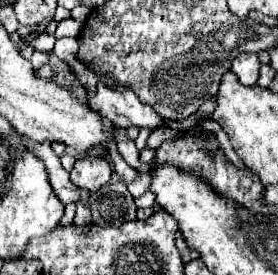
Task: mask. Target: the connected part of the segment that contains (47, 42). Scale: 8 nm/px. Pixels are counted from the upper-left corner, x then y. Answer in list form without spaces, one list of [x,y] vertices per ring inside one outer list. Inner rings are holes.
[[[41,33],[41,35],[37,35],[31,41],[23,41],[21,48],[29,46],[37,49],[37,51],[51,51],[53,45],[55,45],[55,37],[53,35],[47,35],[47,33]]]

